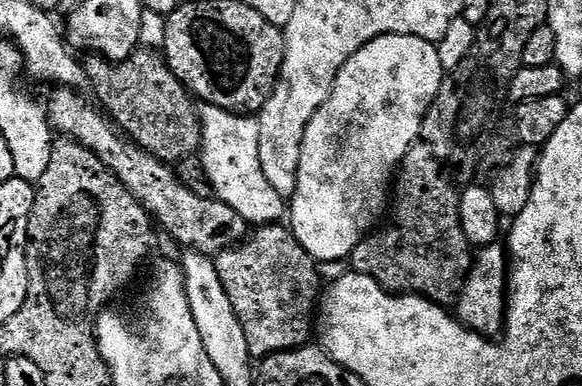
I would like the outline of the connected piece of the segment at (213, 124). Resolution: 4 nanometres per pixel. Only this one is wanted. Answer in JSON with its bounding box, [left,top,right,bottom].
[198,103,286,225]

